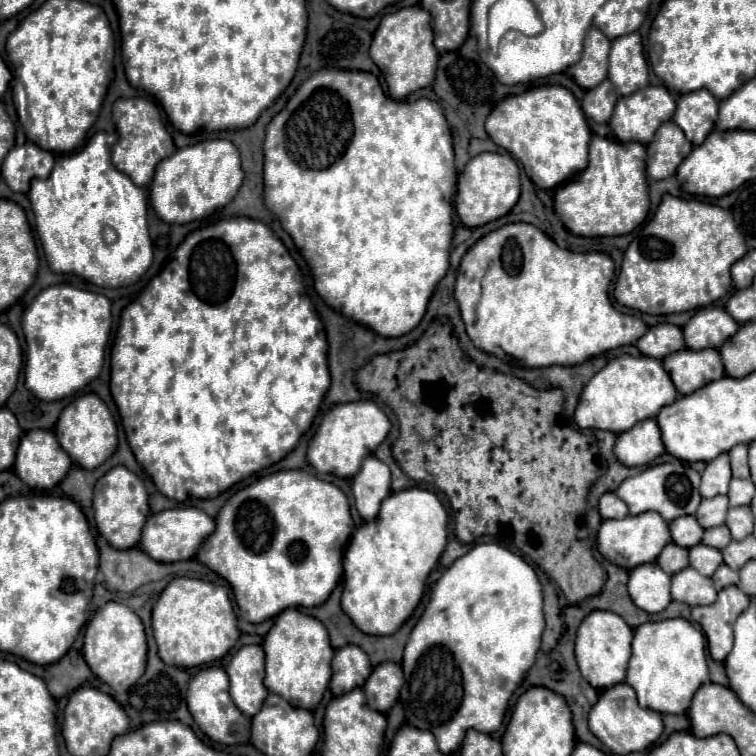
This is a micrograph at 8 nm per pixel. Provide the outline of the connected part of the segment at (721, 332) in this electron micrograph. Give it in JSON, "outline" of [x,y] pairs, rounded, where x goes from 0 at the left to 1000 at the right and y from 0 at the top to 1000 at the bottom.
{"outline":[[[955,406],[926,409],[902,433],[910,462],[950,462],[960,448],[968,446],[968,440],[974,440],[974,435],[976,427]]]}

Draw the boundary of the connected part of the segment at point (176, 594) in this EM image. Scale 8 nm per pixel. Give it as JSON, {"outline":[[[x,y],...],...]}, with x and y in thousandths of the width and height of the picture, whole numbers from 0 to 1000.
{"outline":[[[233,763],[212,784],[201,806],[201,835],[220,880],[262,882],[296,869],[317,843],[315,821],[296,774],[254,763]]]}

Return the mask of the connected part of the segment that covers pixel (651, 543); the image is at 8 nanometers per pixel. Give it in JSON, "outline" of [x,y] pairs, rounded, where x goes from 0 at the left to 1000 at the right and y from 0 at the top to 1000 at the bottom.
{"outline":[[[854,676],[847,681],[831,681],[825,687],[799,687],[791,700],[791,729],[812,747],[825,750],[831,755],[839,753],[841,747],[868,742],[878,721],[884,721],[886,716],[889,713],[886,713],[884,692],[865,676]]]}

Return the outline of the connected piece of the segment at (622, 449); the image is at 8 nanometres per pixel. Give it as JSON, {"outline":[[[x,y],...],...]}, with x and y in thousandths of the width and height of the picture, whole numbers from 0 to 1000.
{"outline":[[[868,554],[847,557],[831,573],[820,573],[812,589],[812,599],[828,618],[844,618],[865,610],[878,599],[878,586],[873,581],[873,567]]]}

